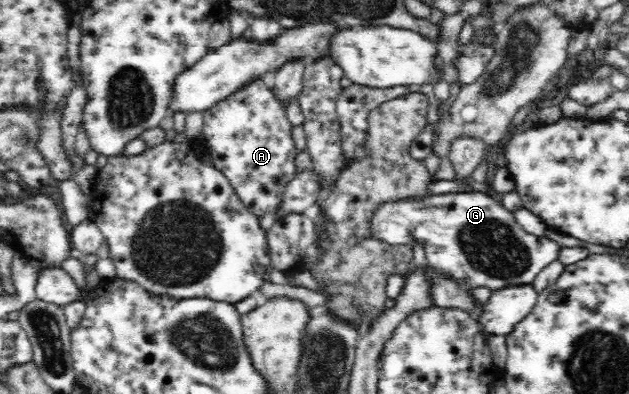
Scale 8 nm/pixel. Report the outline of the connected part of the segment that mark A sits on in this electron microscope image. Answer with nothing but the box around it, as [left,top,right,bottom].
[202,77,298,217]

